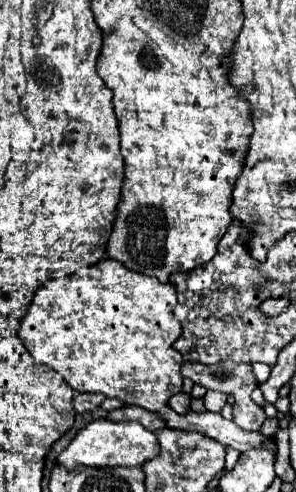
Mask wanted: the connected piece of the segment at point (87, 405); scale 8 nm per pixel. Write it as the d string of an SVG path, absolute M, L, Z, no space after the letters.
M80 393L80 395L74 397L74 409L76 409L78 413L92 411L92 409L96 409L104 399L106 399L106 395L100 395L100 393Z

